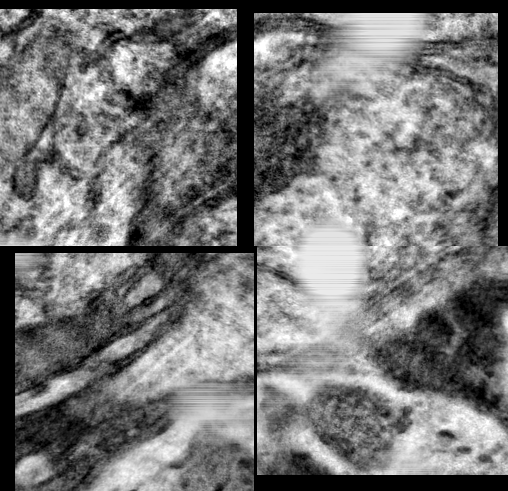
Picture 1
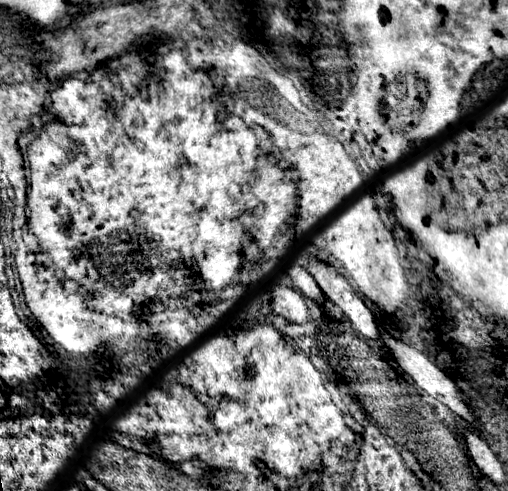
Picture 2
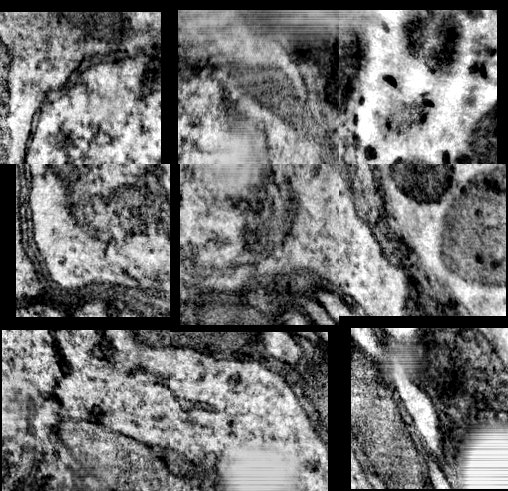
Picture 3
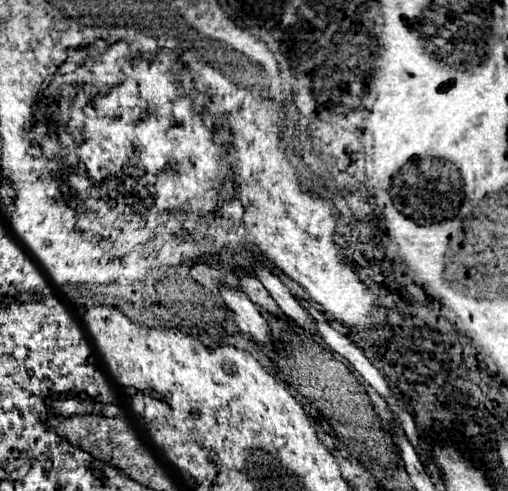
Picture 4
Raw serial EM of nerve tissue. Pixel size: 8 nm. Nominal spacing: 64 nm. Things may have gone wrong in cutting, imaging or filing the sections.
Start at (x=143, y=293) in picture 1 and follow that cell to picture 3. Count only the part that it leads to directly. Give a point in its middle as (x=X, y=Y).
(x=281, y=343)

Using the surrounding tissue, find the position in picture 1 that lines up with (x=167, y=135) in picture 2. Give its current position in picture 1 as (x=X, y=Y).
(x=402, y=226)

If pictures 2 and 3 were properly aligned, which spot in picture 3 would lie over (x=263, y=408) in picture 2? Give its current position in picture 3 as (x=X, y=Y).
(x=238, y=420)

